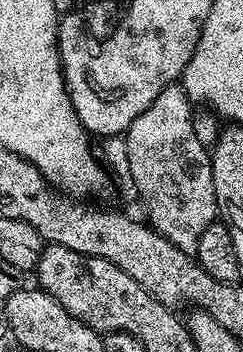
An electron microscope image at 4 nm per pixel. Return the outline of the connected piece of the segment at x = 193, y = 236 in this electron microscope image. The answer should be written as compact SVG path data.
M179 84L168 85L162 91L162 95L158 95L158 99L154 103L150 103L150 107L146 107L146 111L142 111L142 115L138 115L138 119L134 119L134 123L122 137L129 159L130 185L131 188L136 188L137 195L144 200L144 205L148 208L147 224L166 239L170 239L170 243L174 243L174 247L190 254L195 254L198 241L202 239L202 233L218 217L212 159L205 144L199 142L194 133L193 114L193 102L188 100L183 88Z

